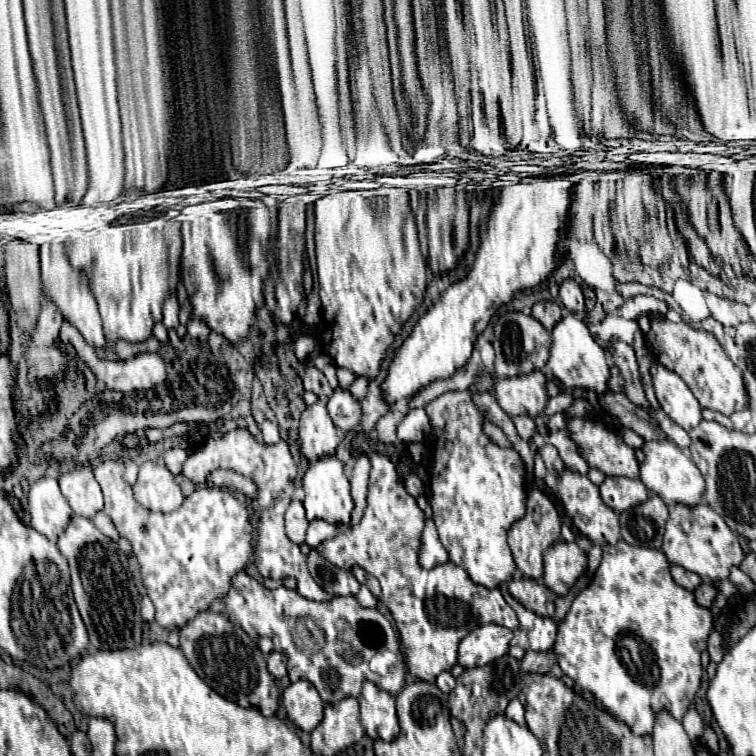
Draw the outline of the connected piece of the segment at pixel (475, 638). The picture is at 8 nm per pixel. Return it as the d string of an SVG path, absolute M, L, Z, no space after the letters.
M489 623L475 627L459 645L459 665L481 667L503 657L513 641L515 633L507 627Z

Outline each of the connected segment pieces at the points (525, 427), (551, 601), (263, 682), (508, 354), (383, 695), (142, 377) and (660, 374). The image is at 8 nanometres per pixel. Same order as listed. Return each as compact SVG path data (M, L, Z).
M517 415L517 417L513 417L513 423L515 423L521 439L529 439L531 435L535 435L535 423L533 423L533 419L529 419L529 415Z
M517 575L517 577L513 577L509 581L509 593L523 607L535 611L537 615L553 617L553 613L555 613L555 599L557 599L557 595L549 587L545 587L541 581L525 579L525 577Z
M201 611L193 621L189 621L181 629L181 651L195 673L221 697L241 707L255 707L267 717L277 711L279 701L273 693L275 681L267 671L267 663L257 647L257 641L221 613Z
M509 311L501 315L495 323L495 337L493 347L497 353L495 359L495 377L509 377L509 375L521 375L531 373L537 369L543 369L549 359L551 349L551 333L537 323L537 319L521 313L521 311Z
M371 681L363 683L359 697L361 723L371 739L391 741L399 735L399 723L395 713L395 697Z
M63 323L61 327L61 339L63 343L71 343L79 355L81 361L85 361L91 371L97 375L99 383L107 389L113 389L113 391L121 391L121 393L131 393L131 391L147 391L147 389L153 389L161 383L165 383L167 379L167 371L165 371L165 361L161 359L159 353L141 353L141 355L135 355L133 359L127 359L127 361L109 361L109 359L99 359L97 353L85 343L85 339L81 337L81 333L71 325L71 323Z
M653 363L651 367L653 389L661 409L685 431L697 427L701 423L701 407L699 401L693 397L687 383L675 373L663 367L661 363Z

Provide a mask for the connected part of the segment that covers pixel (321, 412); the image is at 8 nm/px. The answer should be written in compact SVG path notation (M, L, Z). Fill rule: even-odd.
M321 399L303 411L299 425L299 439L301 439L301 453L307 459L313 459L313 455L315 457L333 455L341 445L341 437L333 421L329 419L329 411Z

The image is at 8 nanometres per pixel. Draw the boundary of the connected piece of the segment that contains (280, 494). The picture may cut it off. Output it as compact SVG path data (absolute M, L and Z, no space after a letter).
M233 429L223 439L205 439L197 449L193 449L183 463L183 475L197 487L207 485L207 477L215 469L231 469L243 477L249 477L257 485L257 493L251 499L251 509L257 519L257 569L263 577L271 579L283 579L283 577L295 577L297 579L297 591L313 601L329 601L333 595L327 591L321 591L313 577L307 571L305 555L299 551L299 545L293 543L285 535L283 515L289 507L291 493L295 489L293 481L297 477L297 463L291 457L287 441L279 441L275 445L259 443L247 429Z

